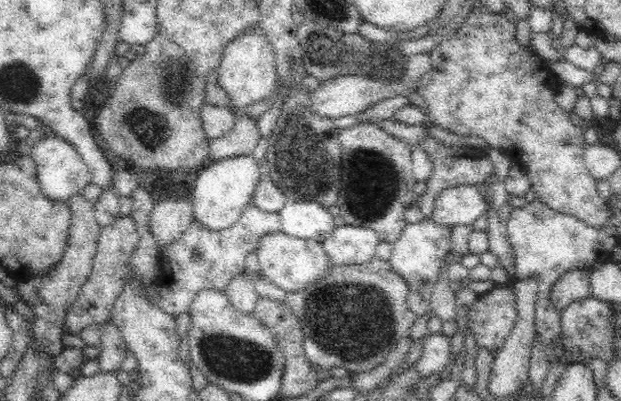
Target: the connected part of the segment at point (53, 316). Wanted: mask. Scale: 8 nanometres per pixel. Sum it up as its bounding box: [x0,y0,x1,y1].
[16,193,101,366]

